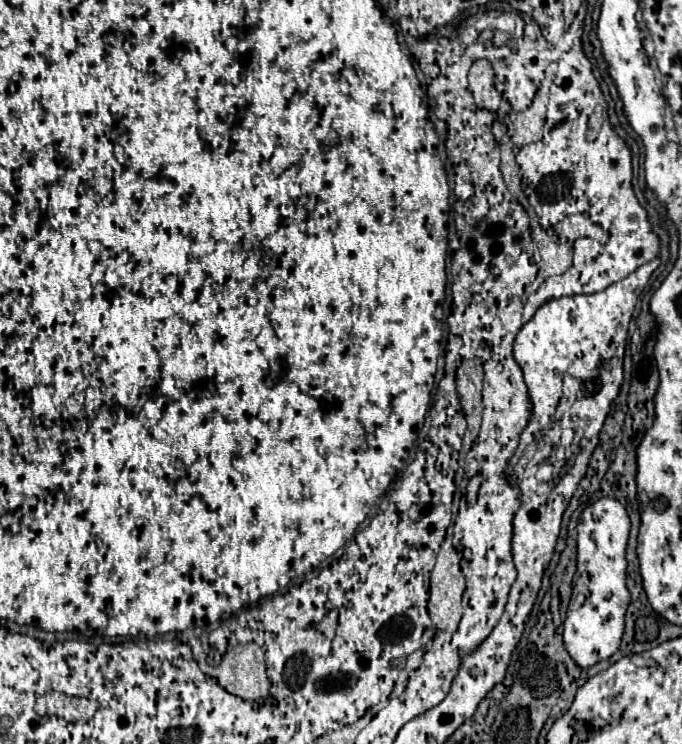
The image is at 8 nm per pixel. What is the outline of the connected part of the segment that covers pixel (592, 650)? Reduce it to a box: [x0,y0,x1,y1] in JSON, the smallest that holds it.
[563,498,631,666]

